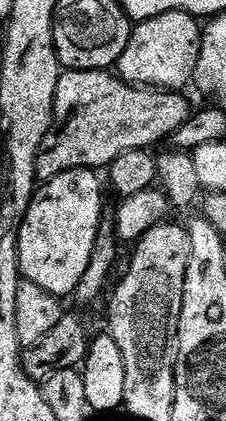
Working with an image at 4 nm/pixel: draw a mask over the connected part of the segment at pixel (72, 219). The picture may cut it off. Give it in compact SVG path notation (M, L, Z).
M78 167L46 180L36 190L29 205L29 213L25 213L25 221L19 230L19 273L26 282L41 285L45 293L53 293L60 297L74 296L81 277L85 277L85 269L89 269L89 261L93 257L93 249L99 236L99 225L105 219L103 215L105 183L95 175L98 174L94 170Z

